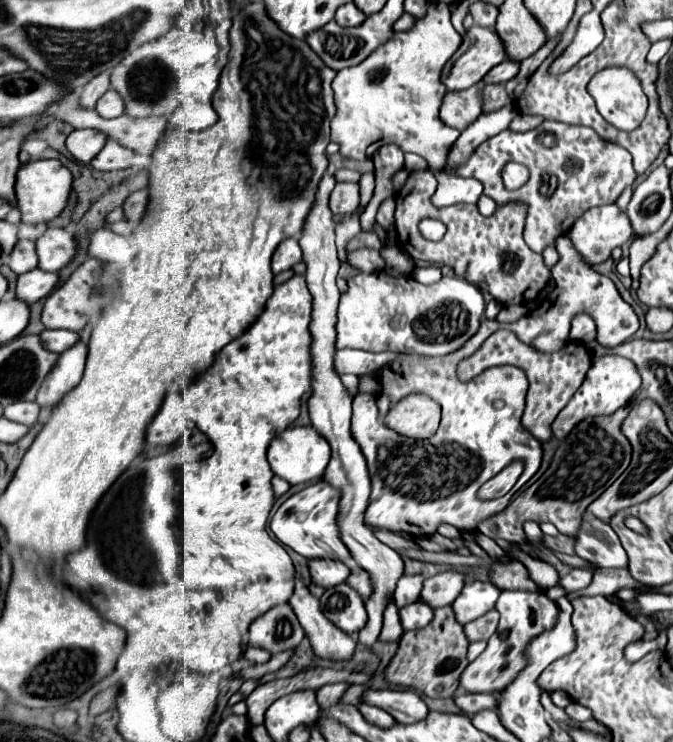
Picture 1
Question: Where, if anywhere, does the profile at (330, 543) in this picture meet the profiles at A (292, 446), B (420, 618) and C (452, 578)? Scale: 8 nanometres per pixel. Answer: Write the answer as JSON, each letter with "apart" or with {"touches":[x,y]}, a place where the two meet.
{"A":{"touches":[314,481]},"B":"apart","C":"apart"}

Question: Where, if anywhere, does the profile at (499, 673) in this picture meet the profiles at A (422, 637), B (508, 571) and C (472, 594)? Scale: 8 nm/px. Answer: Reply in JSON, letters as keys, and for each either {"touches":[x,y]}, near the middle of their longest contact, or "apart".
{"A":{"touches":[460,676]},"B":{"touches":[524,590]},"C":{"touches":[497,599]}}

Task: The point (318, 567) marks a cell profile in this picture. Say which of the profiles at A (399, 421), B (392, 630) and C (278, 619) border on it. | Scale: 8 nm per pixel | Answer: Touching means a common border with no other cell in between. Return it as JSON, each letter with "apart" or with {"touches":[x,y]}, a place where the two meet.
{"A":"apart","B":"apart","C":"apart"}

